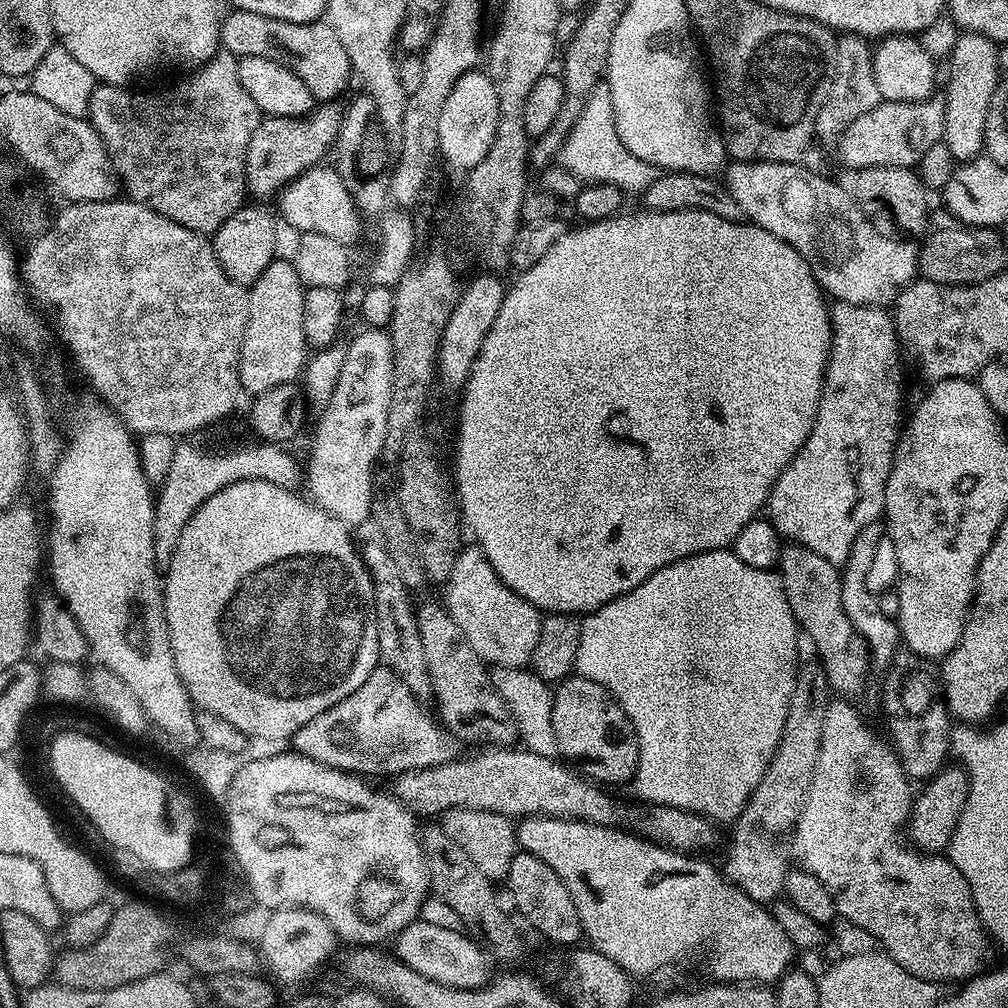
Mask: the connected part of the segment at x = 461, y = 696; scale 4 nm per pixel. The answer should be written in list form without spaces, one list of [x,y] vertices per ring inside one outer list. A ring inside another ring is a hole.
[[[443,603],[424,604],[415,609],[416,626],[430,670],[435,711],[445,728],[457,741],[488,740],[494,746],[508,746],[518,738],[516,724],[508,712],[506,702],[492,689],[489,669],[479,654],[466,642],[466,634],[458,630]]]

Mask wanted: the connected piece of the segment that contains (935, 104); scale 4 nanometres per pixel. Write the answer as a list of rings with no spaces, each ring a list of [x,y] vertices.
[[[940,98],[915,100],[914,102],[894,102],[881,100],[874,110],[854,118],[850,126],[835,141],[836,156],[851,170],[869,168],[870,166],[898,166],[915,169],[922,154],[930,146],[941,143],[944,139],[944,101]]]

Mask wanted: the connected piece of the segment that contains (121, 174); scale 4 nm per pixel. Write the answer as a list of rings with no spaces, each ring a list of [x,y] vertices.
[[[217,50],[202,67],[189,71],[185,80],[161,92],[131,92],[128,86],[97,83],[90,94],[86,119],[100,135],[127,199],[201,234],[216,232],[230,214],[245,207],[246,146],[260,125],[262,113],[238,78],[239,65],[237,56]]]

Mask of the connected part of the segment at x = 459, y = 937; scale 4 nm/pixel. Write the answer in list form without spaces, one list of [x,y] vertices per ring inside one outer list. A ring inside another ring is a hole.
[[[422,919],[411,920],[394,937],[394,955],[410,970],[418,970],[422,978],[442,982],[442,986],[455,988],[483,988],[489,983],[487,951],[472,936],[465,934],[459,927],[436,926]]]

